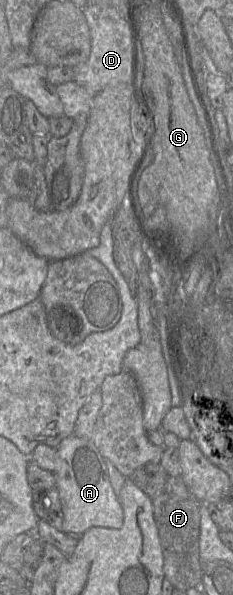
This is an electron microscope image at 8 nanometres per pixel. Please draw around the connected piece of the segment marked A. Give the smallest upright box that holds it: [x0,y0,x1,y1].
[56,435,124,535]

